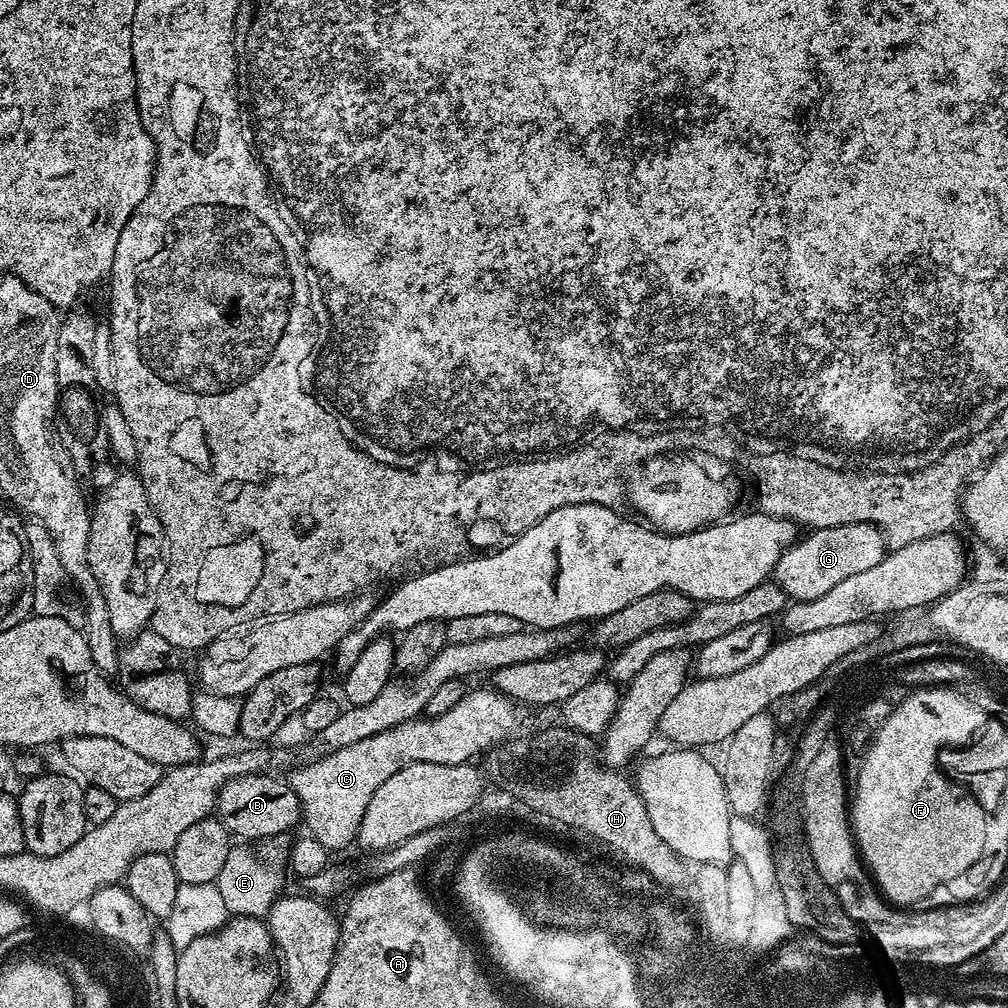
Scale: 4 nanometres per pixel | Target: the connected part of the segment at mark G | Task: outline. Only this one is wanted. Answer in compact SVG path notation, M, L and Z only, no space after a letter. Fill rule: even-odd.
M847 524L818 528L801 535L778 558L774 573L775 583L793 601L822 598L837 582L878 566L886 554L884 536L874 524ZM808 535L808 536L804 536Z

